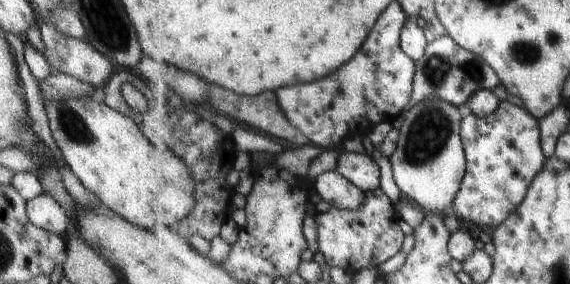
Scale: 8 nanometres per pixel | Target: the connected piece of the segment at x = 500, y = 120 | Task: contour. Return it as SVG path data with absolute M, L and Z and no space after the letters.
M506 99L501 101L499 110L496 111L495 114L490 115L490 117L478 117L478 115L474 115L467 111L467 114L463 121L463 140L464 145L467 148L467 158L469 161L469 170L464 179L463 187L460 189L460 193L458 197L456 197L456 201L454 203L454 208L452 209L452 213L458 213L465 220L465 224L473 223L476 227L500 227L504 222L508 221L516 210L519 209L520 206L523 205L524 200L527 198L529 191L531 190L532 183L535 183L536 177L543 171L545 166L547 165L547 155L544 153L544 146L542 143L542 126L541 121L536 119L535 115L532 115L531 111L528 111L524 105L522 105L516 99Z

